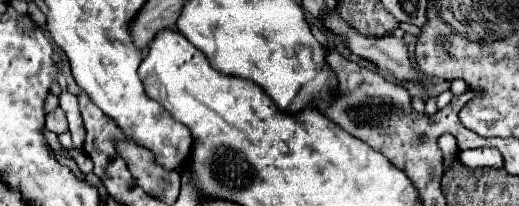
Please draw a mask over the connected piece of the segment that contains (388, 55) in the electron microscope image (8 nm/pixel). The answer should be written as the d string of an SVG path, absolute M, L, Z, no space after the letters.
M349 32L349 50L359 58L377 64L377 68L393 74L393 78L399 82L422 83L411 66L407 44L401 38L387 36L381 40L369 40L365 36L357 36L357 32Z

